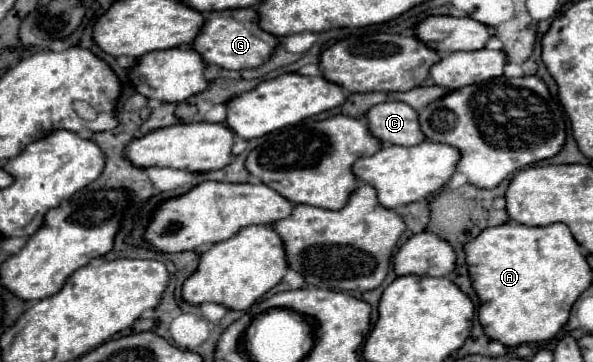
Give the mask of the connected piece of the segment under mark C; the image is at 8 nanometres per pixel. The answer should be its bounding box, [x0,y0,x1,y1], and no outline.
[367,101,425,146]

